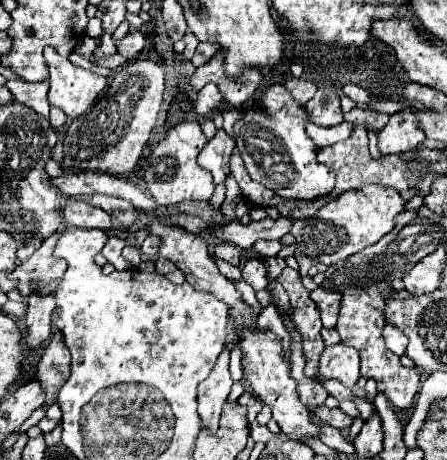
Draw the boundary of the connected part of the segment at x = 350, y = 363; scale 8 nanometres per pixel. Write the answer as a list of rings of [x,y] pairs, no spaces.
[[[339,343],[325,347],[321,355],[321,365],[319,365],[319,379],[337,379],[345,387],[353,387],[359,379],[359,355],[353,351],[353,347]]]

